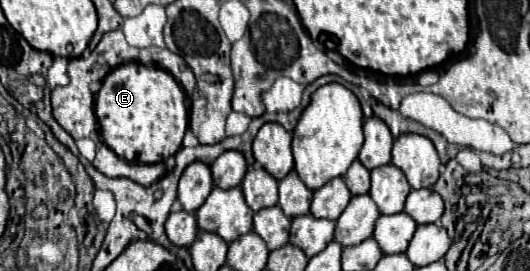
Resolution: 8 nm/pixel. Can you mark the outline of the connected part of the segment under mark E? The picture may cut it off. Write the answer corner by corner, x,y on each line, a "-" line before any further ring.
128,62
112,70
96,94
96,118
102,142
134,164
156,164
176,154
188,130
186,94
170,72

